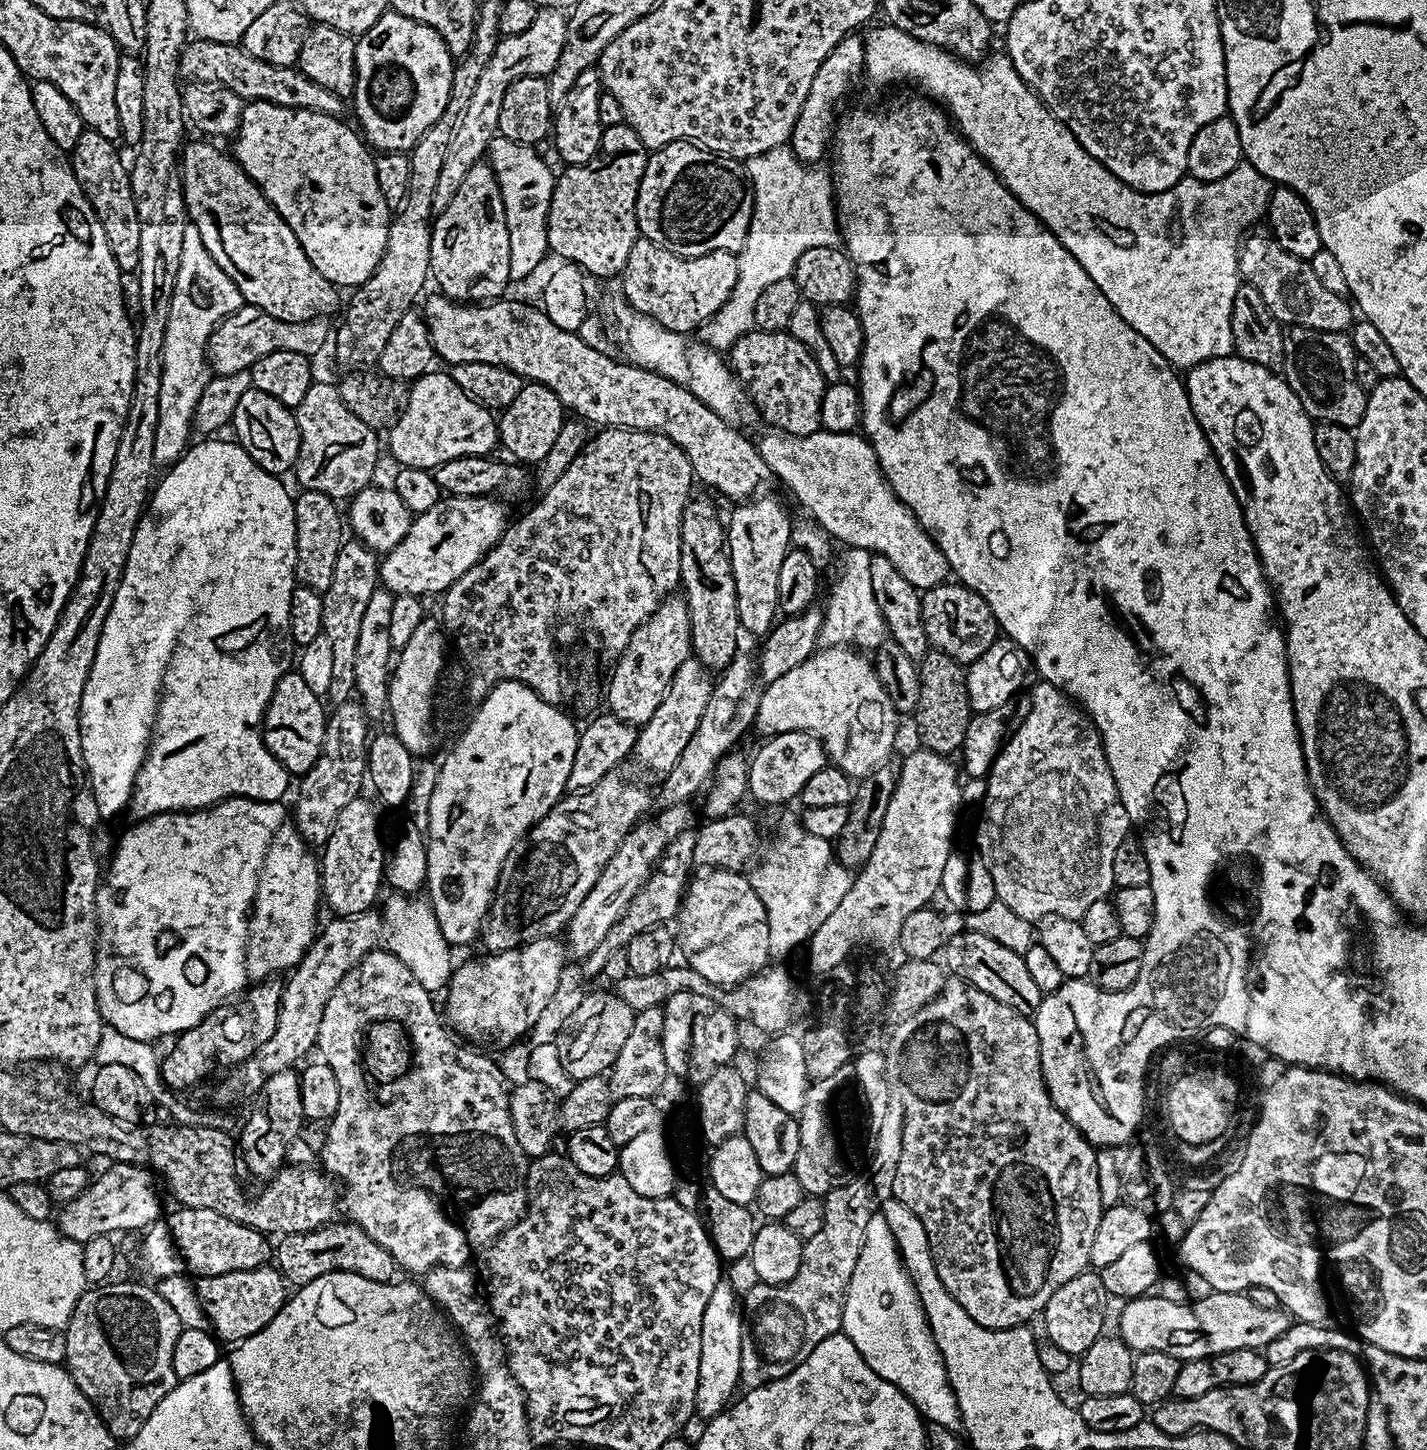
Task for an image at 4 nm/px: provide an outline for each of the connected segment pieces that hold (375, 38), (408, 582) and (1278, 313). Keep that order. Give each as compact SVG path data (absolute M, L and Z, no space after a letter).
M385 10L356 40L356 91L350 104L356 107L355 123L363 139L377 153L411 153L418 138L446 110L453 67L454 58L446 50L446 42L433 28Z
M450 496L440 498L430 510L419 513L413 519L410 530L389 552L383 553L378 564L378 580L396 596L427 597L427 592L443 594L459 576L470 570L484 558L485 552L495 546L508 527L508 514L501 501L486 496Z
M1251 232L1240 241L1240 275L1243 283L1254 286L1254 290L1262 294L1266 306L1270 306L1270 314L1274 314L1284 326L1301 324L1314 330L1347 333L1354 323L1353 301L1348 296L1326 290L1314 275L1311 263L1282 250L1270 234Z

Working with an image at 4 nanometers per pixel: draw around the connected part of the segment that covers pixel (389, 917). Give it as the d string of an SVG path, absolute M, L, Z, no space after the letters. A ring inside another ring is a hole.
M391 893L382 907L382 944L390 953L405 962L410 972L430 994L443 991L454 971L452 945L442 934L431 901L412 894ZM452 951L452 952L451 952Z

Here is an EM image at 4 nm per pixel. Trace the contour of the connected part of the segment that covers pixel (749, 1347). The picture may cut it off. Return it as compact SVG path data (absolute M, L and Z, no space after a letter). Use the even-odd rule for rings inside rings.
M898 1098L889 1099L886 1118L882 1118L882 1126L878 1129L876 1143L862 1169L855 1178L835 1188L823 1197L824 1217L822 1228L814 1238L804 1241L802 1250L802 1266L798 1266L798 1274L785 1284L753 1283L753 1288L742 1296L743 1332L741 1334L741 1370L739 1383L745 1389L757 1388L768 1384L771 1380L782 1378L790 1371L790 1366L804 1359L822 1338L833 1336L841 1331L842 1314L844 1313L844 1296L848 1292L848 1283L854 1274L854 1266L858 1262L858 1254L866 1238L866 1226L870 1226L870 1218L879 1212L885 1204L893 1199L892 1187L894 1174L898 1174L898 1161L902 1158L902 1130L904 1129L904 1107Z

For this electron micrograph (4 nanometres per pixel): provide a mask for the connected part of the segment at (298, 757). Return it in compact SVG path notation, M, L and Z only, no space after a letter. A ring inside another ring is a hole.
M289 670L274 686L274 692L264 711L262 731L264 744L278 758L280 765L292 774L309 772L322 750L326 731L326 708L323 708L321 697L306 686L306 678L302 678L299 670Z

